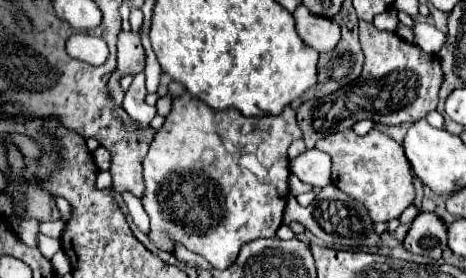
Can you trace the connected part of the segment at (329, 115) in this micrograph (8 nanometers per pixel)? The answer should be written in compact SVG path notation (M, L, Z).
M359 22L359 40L365 54L361 76L329 96L305 100L297 108L297 124L303 130L307 148L313 148L317 140L347 130L365 118L385 126L397 126L403 122L417 122L425 118L429 110L437 108L437 92L443 76L435 56L405 42L395 32L377 30L369 22Z

